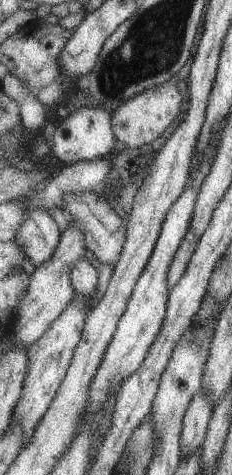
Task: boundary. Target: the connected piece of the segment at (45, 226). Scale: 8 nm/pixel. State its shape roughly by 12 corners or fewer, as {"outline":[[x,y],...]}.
{"outline":[[46,209],[29,212],[16,241],[37,268],[63,234]]}

